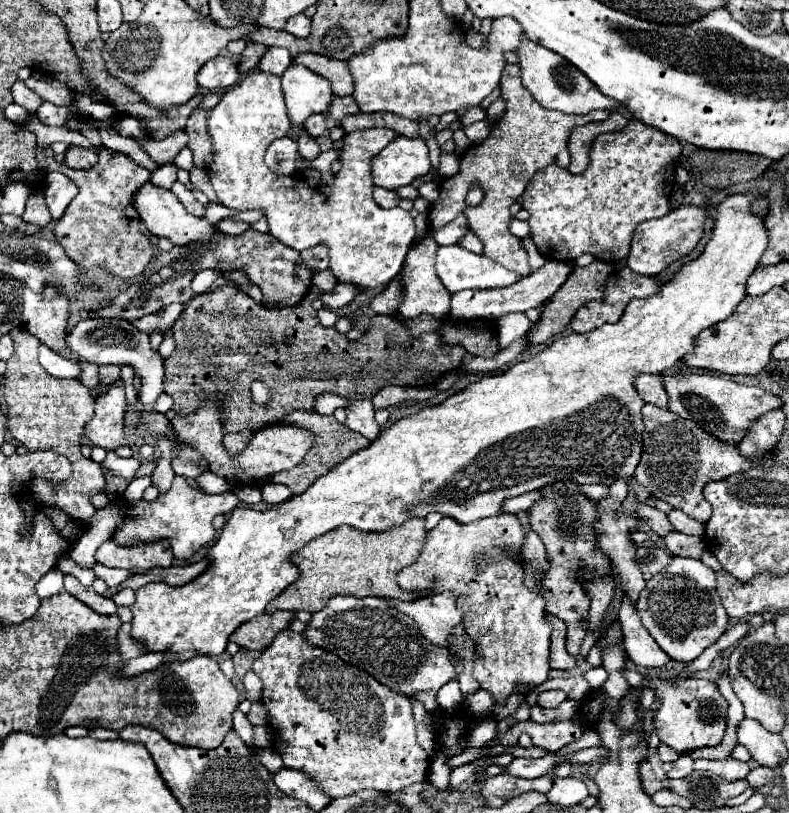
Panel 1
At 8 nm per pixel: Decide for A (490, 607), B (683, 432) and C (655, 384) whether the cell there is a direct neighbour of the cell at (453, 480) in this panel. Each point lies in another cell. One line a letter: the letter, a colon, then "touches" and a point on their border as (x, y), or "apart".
A: touches (472, 521)
B: touches (642, 439)
C: touches (636, 387)

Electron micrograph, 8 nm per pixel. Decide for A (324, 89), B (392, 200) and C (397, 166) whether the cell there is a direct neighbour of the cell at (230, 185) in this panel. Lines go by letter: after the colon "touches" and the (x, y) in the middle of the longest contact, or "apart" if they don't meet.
A: touches (285, 102)
B: touches (378, 204)
C: touches (375, 156)

